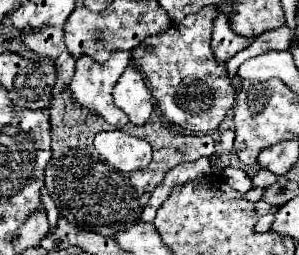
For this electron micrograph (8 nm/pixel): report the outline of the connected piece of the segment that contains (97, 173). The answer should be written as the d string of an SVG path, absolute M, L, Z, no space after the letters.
M40 29L40 31L28 31L22 33L22 41L28 45L28 49L36 51L42 59L54 59L56 65L56 89L52 91L52 105L50 107L50 123L52 123L52 159L46 167L46 187L60 209L60 215L66 217L70 223L78 225L80 229L94 231L100 235L114 237L114 233L128 229L140 221L140 213L144 205L150 199L150 193L154 187L162 181L162 177L184 161L196 161L200 157L210 157L216 151L214 139L210 135L172 135L162 125L132 125L128 123L124 129L130 131L134 137L146 139L146 141L158 141L158 153L156 153L156 167L146 167L142 171L134 173L122 173L114 167L108 167L100 161L92 141L98 131L110 129L102 117L90 113L86 107L80 107L70 101L70 93L66 93L66 85L70 77L74 75L74 57L64 47L64 31L62 29Z

